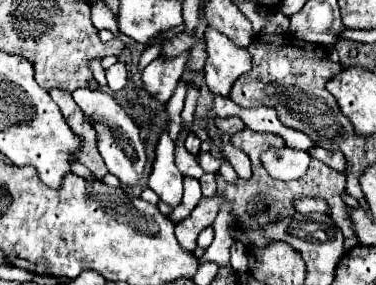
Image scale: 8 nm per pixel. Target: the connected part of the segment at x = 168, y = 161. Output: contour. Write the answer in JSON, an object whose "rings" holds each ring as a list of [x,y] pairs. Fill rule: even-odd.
{"rings":[[[161,134],[155,146],[155,160],[147,186],[171,208],[181,204],[183,174],[175,166],[175,144],[169,138],[169,134]]]}

